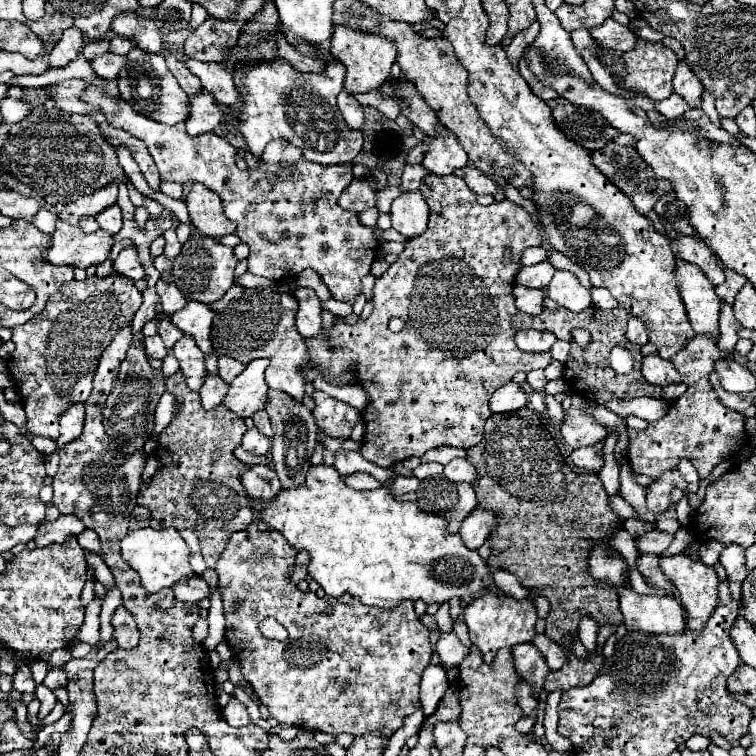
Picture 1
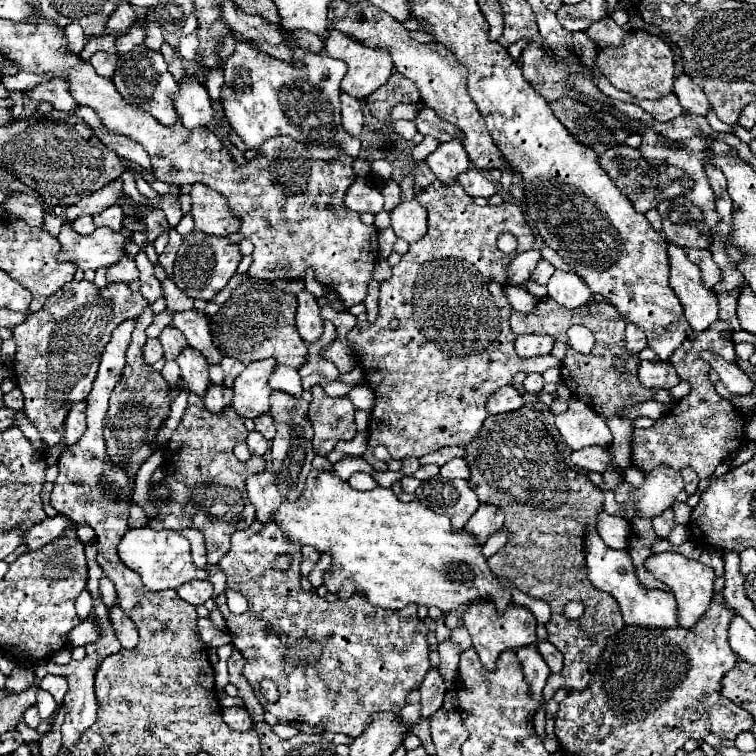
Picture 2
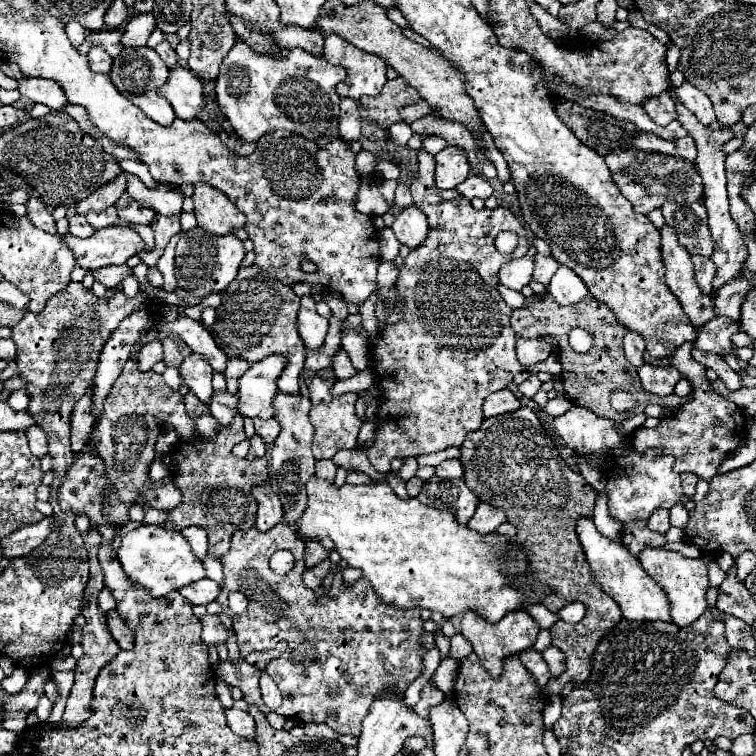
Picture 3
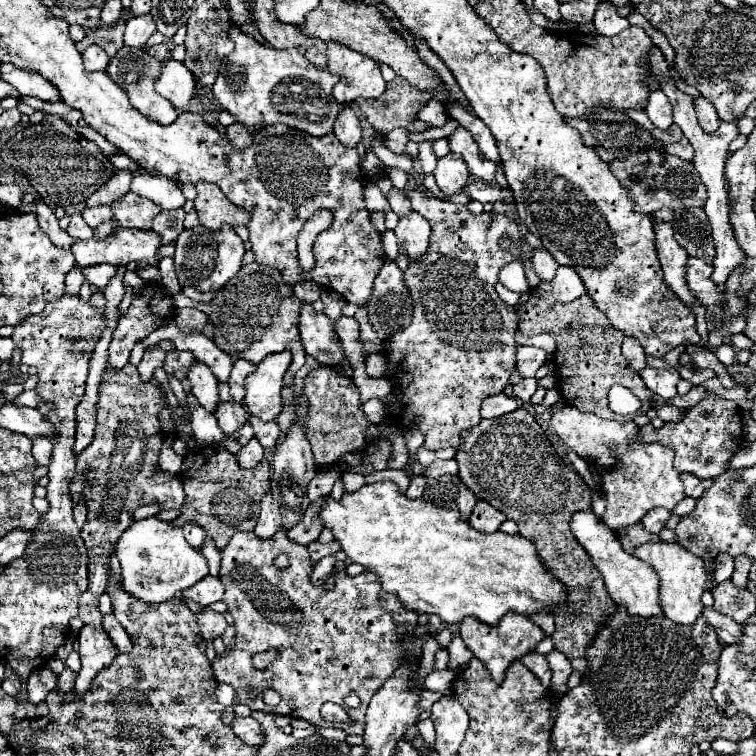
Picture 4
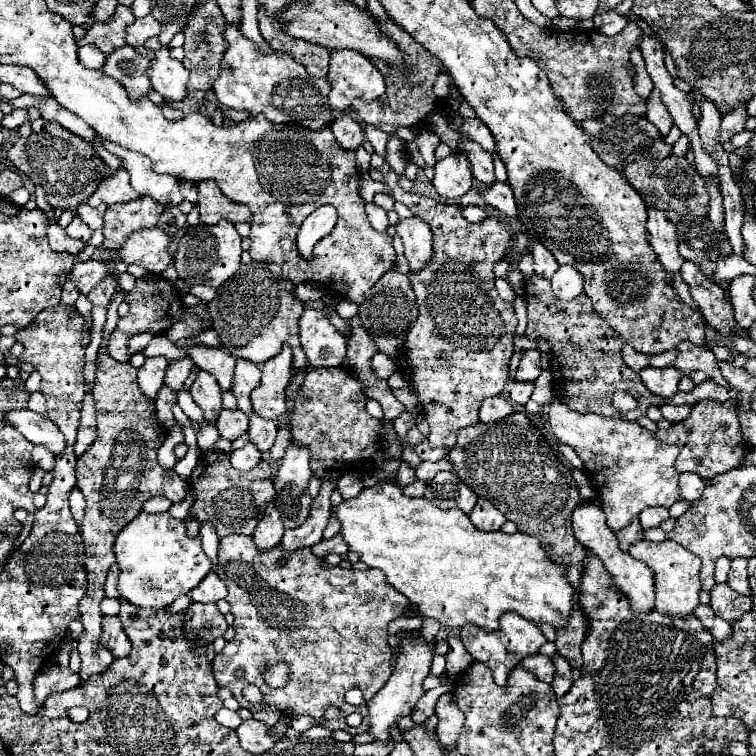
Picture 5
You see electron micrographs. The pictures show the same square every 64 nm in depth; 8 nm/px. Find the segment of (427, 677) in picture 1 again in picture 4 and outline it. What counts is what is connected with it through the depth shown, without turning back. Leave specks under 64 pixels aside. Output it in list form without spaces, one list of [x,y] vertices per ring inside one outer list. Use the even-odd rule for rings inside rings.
[[[422,690],[422,694],[420,694],[420,702],[418,702],[418,710],[420,710],[420,720],[424,720],[424,718],[428,718],[430,716],[430,708],[432,708],[432,704],[434,702],[438,702],[440,700],[440,692],[432,692],[432,690]]]

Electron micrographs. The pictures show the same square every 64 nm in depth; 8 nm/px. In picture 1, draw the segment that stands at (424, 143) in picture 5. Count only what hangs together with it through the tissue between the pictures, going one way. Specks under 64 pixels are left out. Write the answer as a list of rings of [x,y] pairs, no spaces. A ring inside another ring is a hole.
[[[428,174],[426,180],[424,180],[424,186],[420,186],[420,192],[424,194],[428,206],[430,206],[430,222],[428,222],[428,228],[426,232],[422,232],[420,236],[416,238],[410,238],[406,242],[406,248],[404,252],[398,256],[398,260],[390,266],[390,270],[376,278],[376,284],[374,284],[374,312],[366,318],[366,320],[358,320],[358,324],[346,324],[344,328],[344,318],[342,316],[334,316],[334,324],[332,328],[326,332],[322,330],[316,338],[310,338],[306,340],[306,346],[308,346],[308,354],[310,354],[310,362],[316,366],[316,370],[328,378],[340,378],[344,374],[352,374],[356,378],[356,384],[368,394],[368,402],[362,410],[362,420],[364,420],[364,426],[366,426],[366,434],[364,434],[364,440],[362,440],[362,448],[360,448],[360,454],[382,466],[382,468],[390,468],[392,464],[396,462],[402,462],[410,456],[422,456],[424,452],[432,450],[432,448],[438,448],[438,446],[456,446],[456,448],[470,448],[470,446],[476,446],[484,434],[484,422],[492,416],[492,410],[488,406],[488,400],[490,396],[496,392],[496,388],[504,386],[506,382],[512,380],[512,376],[520,370],[524,372],[530,372],[530,370],[538,370],[538,368],[546,368],[552,360],[550,354],[524,354],[520,348],[516,348],[514,344],[514,326],[512,326],[512,318],[514,314],[518,312],[514,302],[512,302],[512,286],[514,286],[514,278],[520,270],[520,256],[526,248],[530,246],[542,246],[544,244],[544,234],[542,230],[538,228],[538,224],[534,224],[532,216],[520,208],[518,204],[510,202],[510,200],[502,200],[502,202],[494,202],[490,206],[480,206],[476,202],[476,194],[472,194],[472,190],[468,190],[466,182],[458,176],[438,176],[438,174]],[[504,250],[512,250],[512,262],[510,264],[504,264],[502,262],[502,254]],[[392,318],[402,318],[404,320],[404,328],[400,332],[392,332],[388,328],[388,322]]]

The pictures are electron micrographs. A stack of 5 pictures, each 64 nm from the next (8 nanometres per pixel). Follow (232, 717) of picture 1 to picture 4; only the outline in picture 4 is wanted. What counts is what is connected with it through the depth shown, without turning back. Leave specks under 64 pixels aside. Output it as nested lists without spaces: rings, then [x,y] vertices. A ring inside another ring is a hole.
[[[236,714],[234,722],[232,722],[232,732],[238,738],[242,738],[244,744],[250,744],[250,746],[260,746],[264,742],[260,724],[252,716],[238,716]]]

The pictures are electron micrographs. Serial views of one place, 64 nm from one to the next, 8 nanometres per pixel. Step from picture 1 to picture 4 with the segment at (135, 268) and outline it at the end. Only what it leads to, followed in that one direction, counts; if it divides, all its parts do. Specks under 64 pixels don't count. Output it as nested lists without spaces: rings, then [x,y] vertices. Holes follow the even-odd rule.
[[[96,264],[96,266],[88,266],[88,268],[82,268],[86,280],[92,284],[92,286],[100,286],[104,288],[116,274],[118,266],[112,266],[112,264]]]

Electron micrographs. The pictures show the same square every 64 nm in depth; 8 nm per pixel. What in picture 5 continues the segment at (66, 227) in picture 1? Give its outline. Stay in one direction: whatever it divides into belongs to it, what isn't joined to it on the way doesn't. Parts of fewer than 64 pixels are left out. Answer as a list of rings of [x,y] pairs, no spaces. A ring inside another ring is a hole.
[[[158,228],[138,230],[126,238],[120,250],[104,250],[102,246],[94,248],[86,244],[84,250],[76,254],[76,258],[80,262],[86,262],[86,260],[122,262],[124,260],[126,264],[140,264],[152,274],[160,274],[172,262],[172,254],[168,254],[168,242],[170,238]]]

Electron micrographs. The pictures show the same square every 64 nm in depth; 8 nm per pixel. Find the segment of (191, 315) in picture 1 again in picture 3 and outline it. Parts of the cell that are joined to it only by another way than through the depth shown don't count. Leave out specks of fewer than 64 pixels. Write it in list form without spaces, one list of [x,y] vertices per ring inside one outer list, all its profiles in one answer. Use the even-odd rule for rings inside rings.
[[[178,316],[174,322],[162,326],[158,340],[166,336],[182,336],[182,340],[192,348],[192,352],[202,354],[210,366],[218,372],[224,372],[226,368],[226,354],[214,344],[212,334],[206,330],[206,326],[200,320],[188,318],[188,316]]]

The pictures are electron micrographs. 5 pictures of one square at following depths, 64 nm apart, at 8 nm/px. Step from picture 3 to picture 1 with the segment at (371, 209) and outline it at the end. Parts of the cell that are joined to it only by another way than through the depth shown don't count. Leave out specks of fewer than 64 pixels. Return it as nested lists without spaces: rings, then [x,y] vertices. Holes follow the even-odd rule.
[[[354,178],[352,184],[340,194],[338,204],[352,212],[362,212],[376,206],[376,190],[368,186],[366,178]]]

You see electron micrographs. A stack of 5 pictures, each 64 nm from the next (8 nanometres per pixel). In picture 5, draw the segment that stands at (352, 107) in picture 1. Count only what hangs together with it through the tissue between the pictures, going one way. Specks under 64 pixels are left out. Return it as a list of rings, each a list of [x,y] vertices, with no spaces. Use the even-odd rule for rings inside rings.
[[[348,114],[338,116],[338,118],[330,124],[330,128],[332,128],[338,144],[340,144],[342,148],[346,148],[346,150],[356,150],[356,148],[362,144],[362,140],[364,140],[364,136],[362,136],[362,126],[360,126],[354,118],[350,118]]]

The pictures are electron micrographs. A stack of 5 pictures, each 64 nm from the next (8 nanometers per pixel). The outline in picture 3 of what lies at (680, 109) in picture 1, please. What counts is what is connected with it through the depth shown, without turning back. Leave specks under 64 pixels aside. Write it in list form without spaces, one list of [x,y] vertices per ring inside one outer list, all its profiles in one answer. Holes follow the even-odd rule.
[[[664,92],[664,94],[656,96],[656,98],[646,100],[644,110],[648,112],[648,116],[658,126],[666,126],[668,122],[672,122],[676,118],[676,104],[674,104],[674,98],[670,96],[670,92]]]

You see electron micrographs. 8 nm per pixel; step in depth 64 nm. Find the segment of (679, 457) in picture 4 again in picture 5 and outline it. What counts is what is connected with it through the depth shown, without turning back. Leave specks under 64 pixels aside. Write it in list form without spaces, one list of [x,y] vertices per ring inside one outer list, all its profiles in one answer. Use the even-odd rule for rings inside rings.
[[[702,400],[696,406],[692,406],[690,416],[682,420],[680,424],[672,424],[666,430],[656,430],[656,438],[660,438],[664,444],[672,444],[680,448],[680,454],[676,458],[676,470],[682,472],[694,472],[700,478],[714,478],[716,474],[724,474],[732,468],[738,468],[742,462],[742,456],[746,452],[740,424],[738,424],[738,412],[736,402],[716,402],[716,400]]]

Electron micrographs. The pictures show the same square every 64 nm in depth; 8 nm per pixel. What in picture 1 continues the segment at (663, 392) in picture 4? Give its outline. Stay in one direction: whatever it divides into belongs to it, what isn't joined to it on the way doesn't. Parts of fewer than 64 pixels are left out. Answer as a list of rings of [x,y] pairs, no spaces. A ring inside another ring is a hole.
[[[656,352],[648,354],[642,360],[642,376],[650,384],[658,384],[658,386],[668,386],[668,384],[680,382],[680,374],[676,372],[674,364],[668,362],[668,360],[662,360]]]

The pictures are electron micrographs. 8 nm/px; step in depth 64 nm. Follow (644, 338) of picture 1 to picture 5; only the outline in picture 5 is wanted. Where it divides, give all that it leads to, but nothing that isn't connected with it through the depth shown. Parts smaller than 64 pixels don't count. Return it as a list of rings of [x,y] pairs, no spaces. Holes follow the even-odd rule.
[[[624,344],[622,348],[622,356],[624,356],[624,362],[634,370],[634,372],[640,372],[642,368],[648,366],[648,356],[642,354],[642,352],[636,352],[632,346]]]

